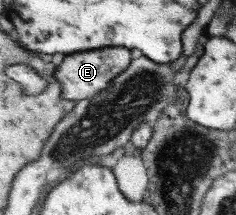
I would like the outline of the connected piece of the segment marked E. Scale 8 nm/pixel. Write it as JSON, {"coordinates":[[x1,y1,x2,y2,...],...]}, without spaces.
{"coordinates":[[116,48,116,50,88,50,88,52,76,52,76,54,68,54,64,56,62,61,56,66,54,78,61,86,61,97,64,100,84,100,90,98,94,94,98,94,100,90,108,88,110,80,128,66,130,62,130,52,124,48]]}

